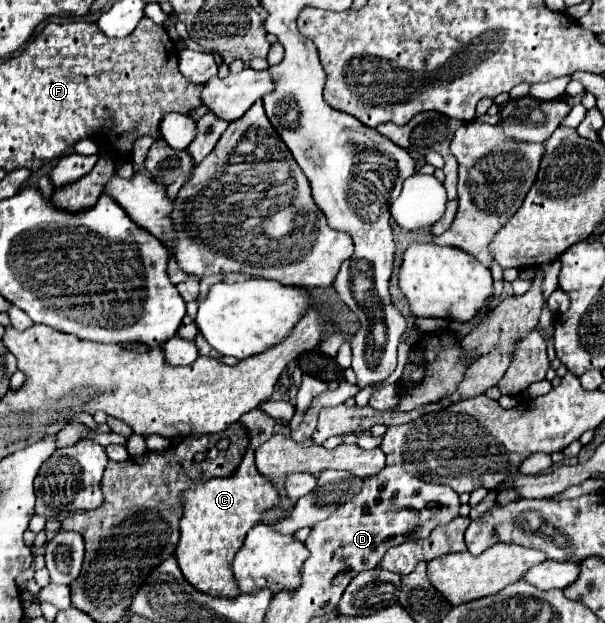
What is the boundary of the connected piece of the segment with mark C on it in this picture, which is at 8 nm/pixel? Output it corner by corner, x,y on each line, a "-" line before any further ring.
254,408
242,416
240,424
248,434
248,448
240,466
226,478
210,478
204,484
196,484
182,494
182,520
180,520
180,540
176,548
176,560
184,578
198,590
216,596
236,596
238,586
230,570
230,562
238,548
242,546
248,530
260,524
260,514
278,504
278,492
266,480
254,464
254,450
258,444
274,432
274,418
270,418
260,408

